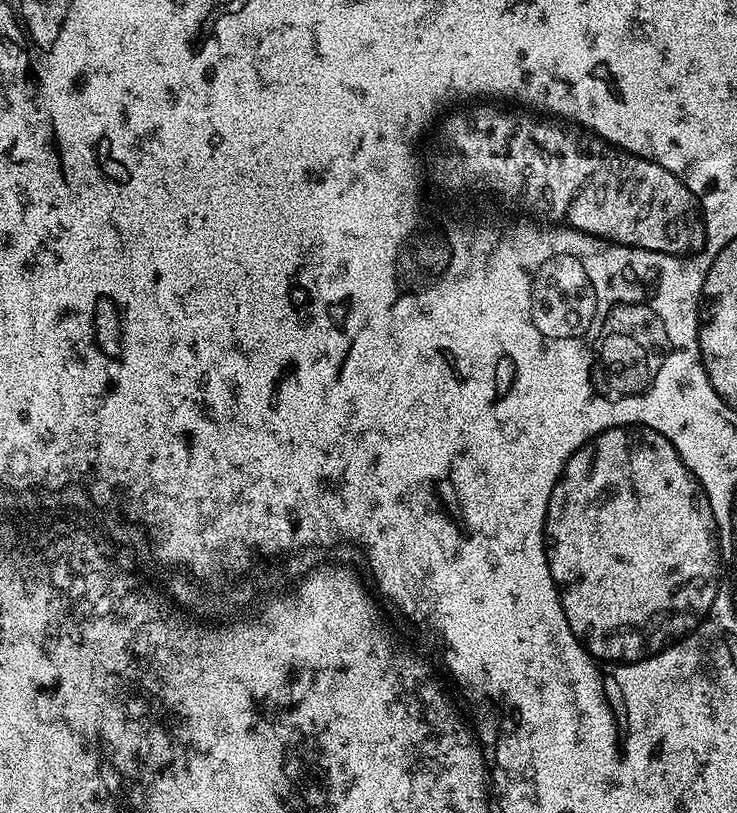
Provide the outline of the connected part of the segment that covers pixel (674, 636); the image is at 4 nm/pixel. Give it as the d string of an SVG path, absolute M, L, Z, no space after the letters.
M643 426L608 428L583 444L566 462L560 479L550 494L548 513L544 519L544 547L548 554L550 574L560 591L562 610L570 630L579 638L585 650L600 662L639 662L647 656L657 656L663 648L684 639L700 627L700 621L713 611L717 596L721 595L720 576L708 565L708 528L710 532L710 509L704 488L695 478L680 480L682 465L678 450L670 446L648 448L649 429Z

